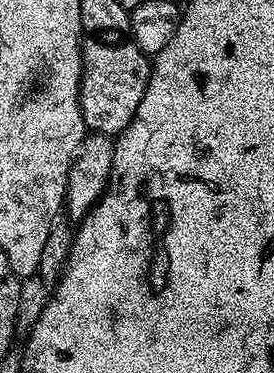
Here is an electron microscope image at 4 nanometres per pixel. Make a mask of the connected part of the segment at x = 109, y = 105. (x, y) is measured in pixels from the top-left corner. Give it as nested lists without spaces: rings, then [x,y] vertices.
[[[90,37],[82,44],[80,109],[87,128],[100,135],[116,137],[132,121],[144,89],[148,89],[152,59],[132,41],[101,43],[98,39],[101,38]]]

